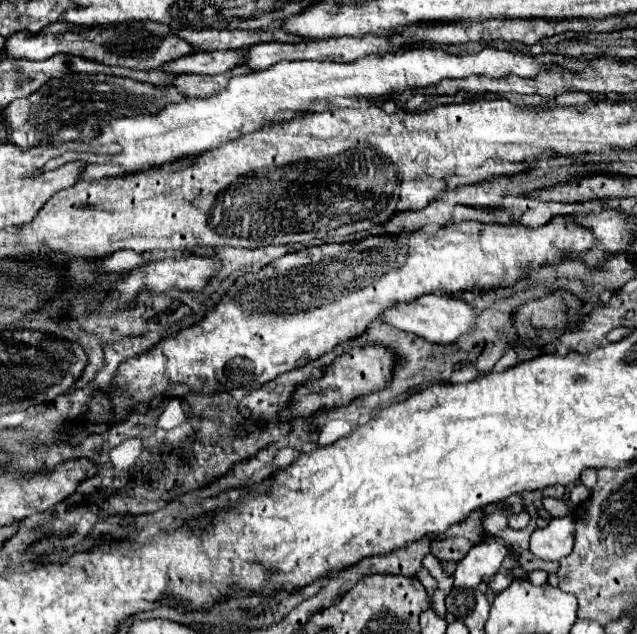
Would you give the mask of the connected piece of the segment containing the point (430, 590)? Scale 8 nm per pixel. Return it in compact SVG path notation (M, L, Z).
M423 568L419 570L419 574L417 574L417 578L421 580L421 584L425 586L425 590L427 590L427 594L429 594L429 602L431 602L431 608L433 608L433 594L435 594L435 590L437 590L437 584L435 584L435 578L429 574L429 572L425 572Z

